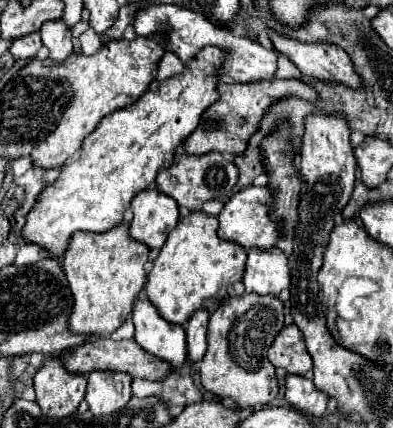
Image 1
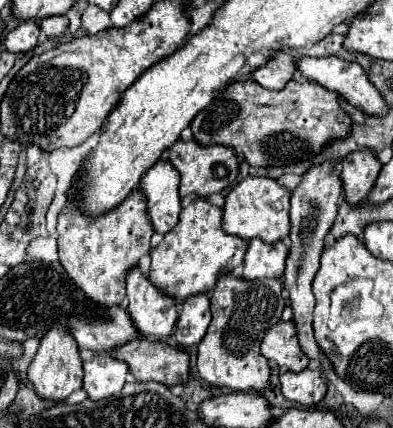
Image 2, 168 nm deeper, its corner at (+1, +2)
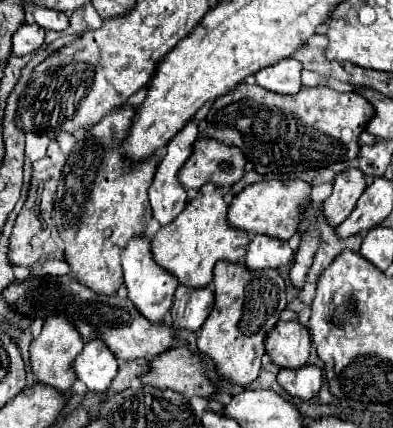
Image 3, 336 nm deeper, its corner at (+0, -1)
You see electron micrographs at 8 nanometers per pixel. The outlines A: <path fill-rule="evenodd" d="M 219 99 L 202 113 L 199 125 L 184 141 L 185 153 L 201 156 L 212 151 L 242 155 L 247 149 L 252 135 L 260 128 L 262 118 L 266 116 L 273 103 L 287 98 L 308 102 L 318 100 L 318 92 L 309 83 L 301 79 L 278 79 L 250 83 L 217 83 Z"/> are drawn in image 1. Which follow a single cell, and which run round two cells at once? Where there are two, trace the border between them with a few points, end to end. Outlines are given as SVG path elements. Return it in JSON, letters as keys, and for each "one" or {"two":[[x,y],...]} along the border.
{"A":"one"}

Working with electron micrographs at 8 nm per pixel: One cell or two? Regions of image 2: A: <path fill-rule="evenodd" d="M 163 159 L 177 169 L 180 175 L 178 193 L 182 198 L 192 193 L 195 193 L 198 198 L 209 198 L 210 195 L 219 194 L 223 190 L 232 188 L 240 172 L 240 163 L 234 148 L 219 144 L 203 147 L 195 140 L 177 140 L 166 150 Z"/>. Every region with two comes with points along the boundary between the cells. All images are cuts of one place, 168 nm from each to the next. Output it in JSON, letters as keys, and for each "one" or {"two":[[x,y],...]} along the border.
{"A":"one"}

